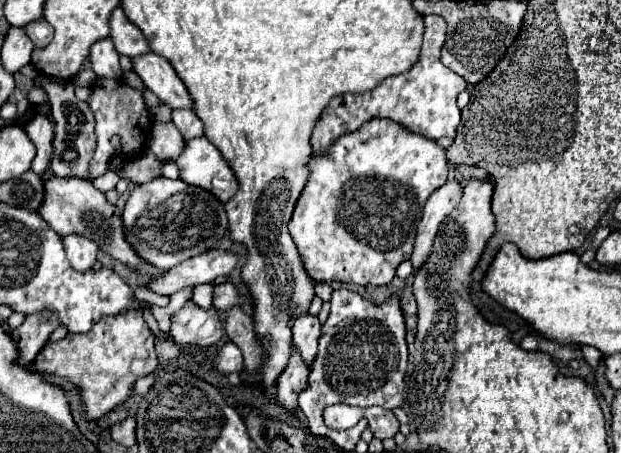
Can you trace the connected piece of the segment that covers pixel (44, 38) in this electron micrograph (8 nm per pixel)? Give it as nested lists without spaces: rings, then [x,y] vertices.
[[[35,20],[35,22],[29,22],[27,28],[25,28],[27,36],[33,40],[33,44],[37,48],[43,48],[43,46],[49,46],[51,44],[51,38],[53,38],[53,30],[49,26],[47,20]]]

